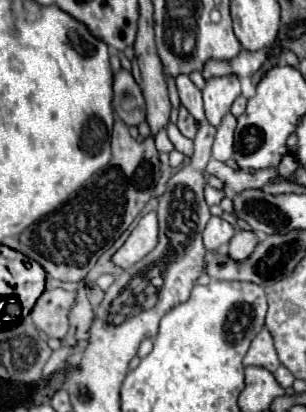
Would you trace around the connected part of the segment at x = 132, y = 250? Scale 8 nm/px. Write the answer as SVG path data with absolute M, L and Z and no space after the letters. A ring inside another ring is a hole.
M149 212L139 220L127 242L117 250L113 262L121 268L129 268L141 258L145 258L155 248L155 244L157 244L157 214Z

